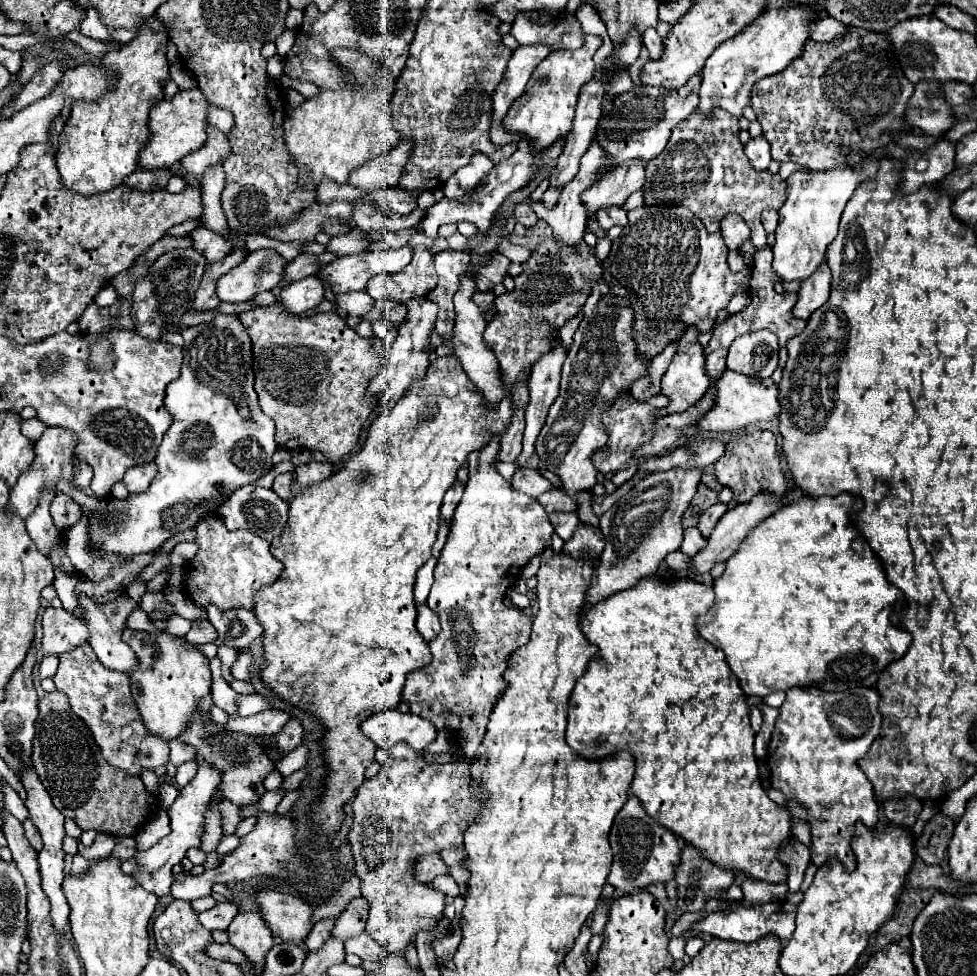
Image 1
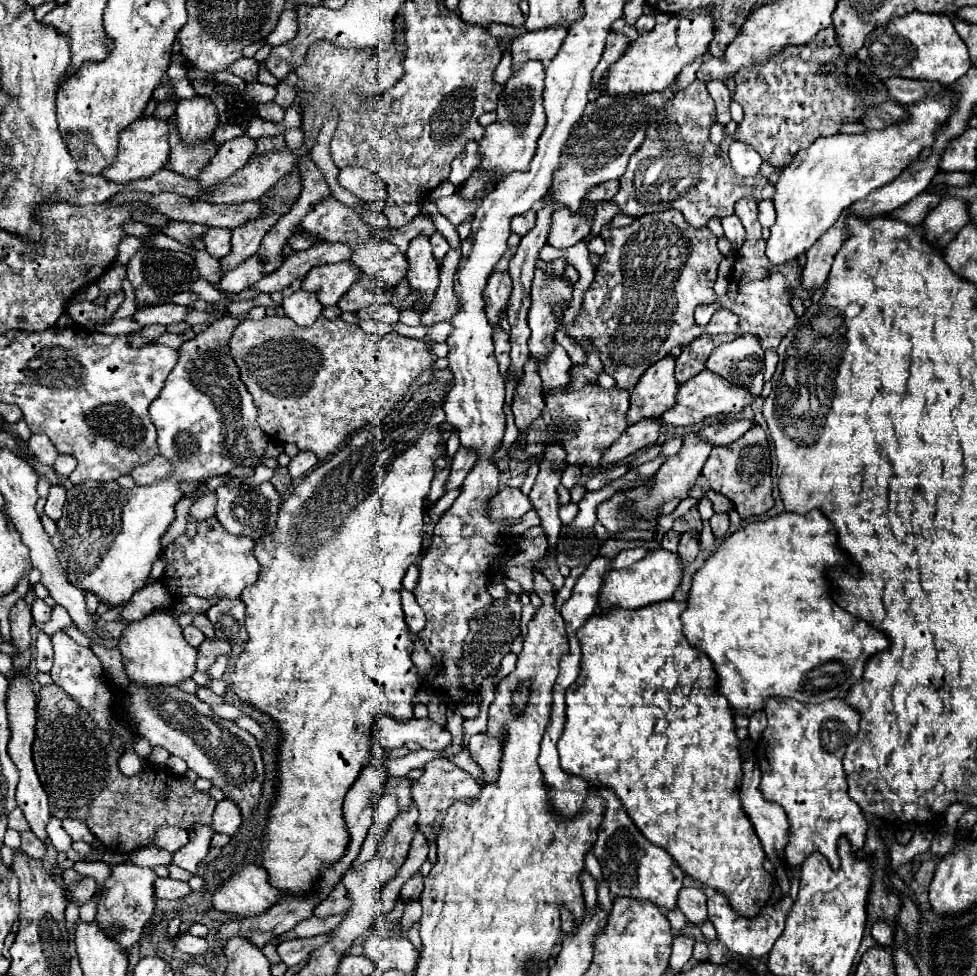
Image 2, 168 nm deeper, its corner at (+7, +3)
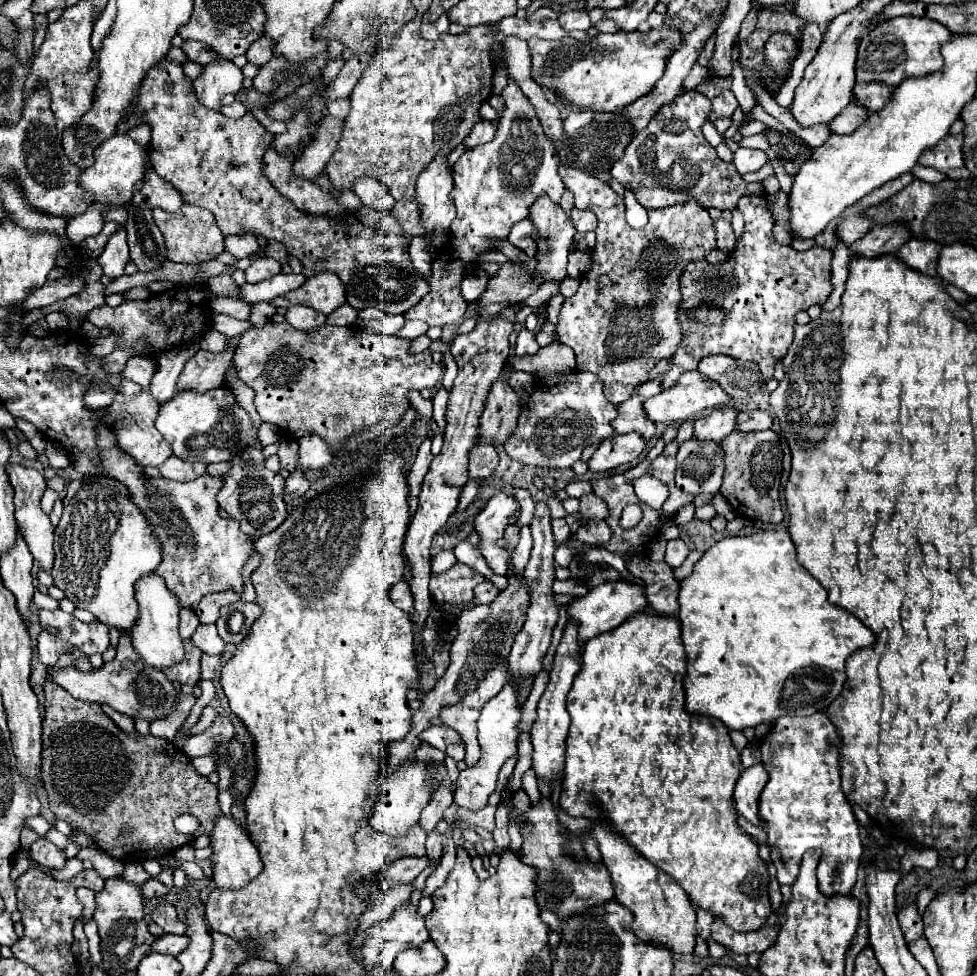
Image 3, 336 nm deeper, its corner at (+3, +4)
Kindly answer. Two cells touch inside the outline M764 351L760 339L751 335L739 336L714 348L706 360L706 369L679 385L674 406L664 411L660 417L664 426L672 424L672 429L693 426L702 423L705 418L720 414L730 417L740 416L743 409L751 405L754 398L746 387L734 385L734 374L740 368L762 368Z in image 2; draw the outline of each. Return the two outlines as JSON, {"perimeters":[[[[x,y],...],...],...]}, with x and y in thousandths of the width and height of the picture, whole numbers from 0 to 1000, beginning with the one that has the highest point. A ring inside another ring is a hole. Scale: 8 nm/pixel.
{"perimeters":[[[[756,344],[731,357],[723,369],[723,378],[751,393],[751,383],[757,377],[780,377],[782,361],[774,344]]],[[[722,378],[703,389],[702,392],[695,394],[695,402],[693,402],[690,416],[680,421],[676,428],[680,436],[683,438],[684,434],[688,434],[688,440],[691,440],[719,433],[722,428],[737,424],[755,427],[763,417],[769,415],[771,409],[771,404],[764,397],[751,394],[740,385],[734,385]]]]}

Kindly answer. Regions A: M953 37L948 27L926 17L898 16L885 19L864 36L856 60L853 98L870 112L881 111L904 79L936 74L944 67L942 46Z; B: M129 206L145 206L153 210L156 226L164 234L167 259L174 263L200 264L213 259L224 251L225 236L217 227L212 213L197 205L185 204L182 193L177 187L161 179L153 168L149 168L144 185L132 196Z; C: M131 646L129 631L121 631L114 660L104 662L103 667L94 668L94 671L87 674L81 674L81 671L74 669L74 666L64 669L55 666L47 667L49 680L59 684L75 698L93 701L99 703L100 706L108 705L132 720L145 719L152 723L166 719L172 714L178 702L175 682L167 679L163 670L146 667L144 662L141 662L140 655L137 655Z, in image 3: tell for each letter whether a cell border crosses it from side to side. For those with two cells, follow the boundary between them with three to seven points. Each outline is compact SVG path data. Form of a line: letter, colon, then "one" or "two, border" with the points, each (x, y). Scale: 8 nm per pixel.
A: two, border (857, 84), (859, 82), (883, 81), (894, 88)
B: two, border (184, 203), (175, 212), (167, 212), (158, 208), (153, 210)
C: one

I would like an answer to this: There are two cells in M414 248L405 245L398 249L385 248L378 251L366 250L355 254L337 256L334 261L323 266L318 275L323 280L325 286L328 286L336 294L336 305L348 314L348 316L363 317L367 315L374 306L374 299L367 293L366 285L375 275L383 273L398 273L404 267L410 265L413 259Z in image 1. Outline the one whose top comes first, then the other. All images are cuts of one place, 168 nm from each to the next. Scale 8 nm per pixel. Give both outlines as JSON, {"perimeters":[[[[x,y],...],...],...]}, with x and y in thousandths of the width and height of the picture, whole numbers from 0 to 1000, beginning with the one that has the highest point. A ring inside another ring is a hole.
{"perimeters":[[[[415,251],[407,255],[394,254],[387,257],[375,256],[363,260],[353,262],[345,262],[342,267],[331,273],[330,278],[325,282],[331,287],[333,293],[336,293],[343,301],[352,301],[360,298],[375,297],[376,289],[384,282],[392,280],[407,280],[414,274],[420,272],[423,265],[424,254]]],[[[376,297],[344,301],[344,303],[344,313],[356,324],[372,325],[385,310]]]]}

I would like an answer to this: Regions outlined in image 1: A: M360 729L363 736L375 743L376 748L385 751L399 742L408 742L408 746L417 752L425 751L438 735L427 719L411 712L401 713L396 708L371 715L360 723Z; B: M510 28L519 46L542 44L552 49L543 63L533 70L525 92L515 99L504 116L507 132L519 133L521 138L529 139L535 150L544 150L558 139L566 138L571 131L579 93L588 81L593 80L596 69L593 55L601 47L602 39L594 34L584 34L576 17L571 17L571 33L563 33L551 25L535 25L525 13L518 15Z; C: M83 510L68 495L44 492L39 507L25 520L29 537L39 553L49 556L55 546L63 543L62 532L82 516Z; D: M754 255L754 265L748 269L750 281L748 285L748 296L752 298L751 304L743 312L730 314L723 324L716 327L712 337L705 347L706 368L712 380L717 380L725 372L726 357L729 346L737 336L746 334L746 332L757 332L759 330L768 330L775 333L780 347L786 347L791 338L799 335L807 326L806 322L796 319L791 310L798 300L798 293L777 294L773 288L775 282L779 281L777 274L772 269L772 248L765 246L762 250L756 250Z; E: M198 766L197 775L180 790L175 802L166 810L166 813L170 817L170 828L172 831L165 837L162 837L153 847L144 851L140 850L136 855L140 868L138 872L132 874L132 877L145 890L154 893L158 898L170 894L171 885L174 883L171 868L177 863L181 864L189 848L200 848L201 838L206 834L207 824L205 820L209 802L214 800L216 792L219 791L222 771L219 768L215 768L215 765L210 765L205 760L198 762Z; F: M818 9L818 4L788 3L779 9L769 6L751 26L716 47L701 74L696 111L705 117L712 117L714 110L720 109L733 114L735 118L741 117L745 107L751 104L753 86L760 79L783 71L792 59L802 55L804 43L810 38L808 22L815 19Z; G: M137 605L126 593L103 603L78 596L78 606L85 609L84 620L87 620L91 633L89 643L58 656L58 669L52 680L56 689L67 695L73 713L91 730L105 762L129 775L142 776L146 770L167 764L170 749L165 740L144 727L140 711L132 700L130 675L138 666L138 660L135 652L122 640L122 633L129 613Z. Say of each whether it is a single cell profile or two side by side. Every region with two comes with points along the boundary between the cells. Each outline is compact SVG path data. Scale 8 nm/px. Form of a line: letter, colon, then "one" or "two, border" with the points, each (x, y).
A: one
B: two, border (583, 33), (581, 36), (582, 44), (578, 48), (572, 50), (557, 49), (552, 52)
C: two, border (54, 494), (49, 504), (49, 513), (53, 523), (62, 531)
D: one
E: one
F: one
G: two, border (87, 644), (102, 664), (112, 670), (124, 672), (129, 676)

